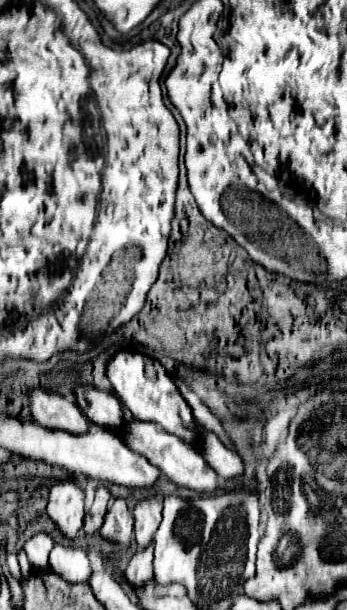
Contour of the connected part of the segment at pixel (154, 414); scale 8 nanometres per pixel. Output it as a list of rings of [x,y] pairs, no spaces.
[[[118,352],[118,354],[114,354],[114,358],[108,364],[108,380],[110,380],[116,396],[120,396],[122,406],[126,410],[130,410],[136,420],[160,424],[166,432],[176,434],[186,444],[190,444],[194,448],[200,446],[198,422],[192,414],[192,408],[182,398],[174,378],[164,370],[164,366],[160,362],[150,360],[148,356],[142,356],[136,352]]]

